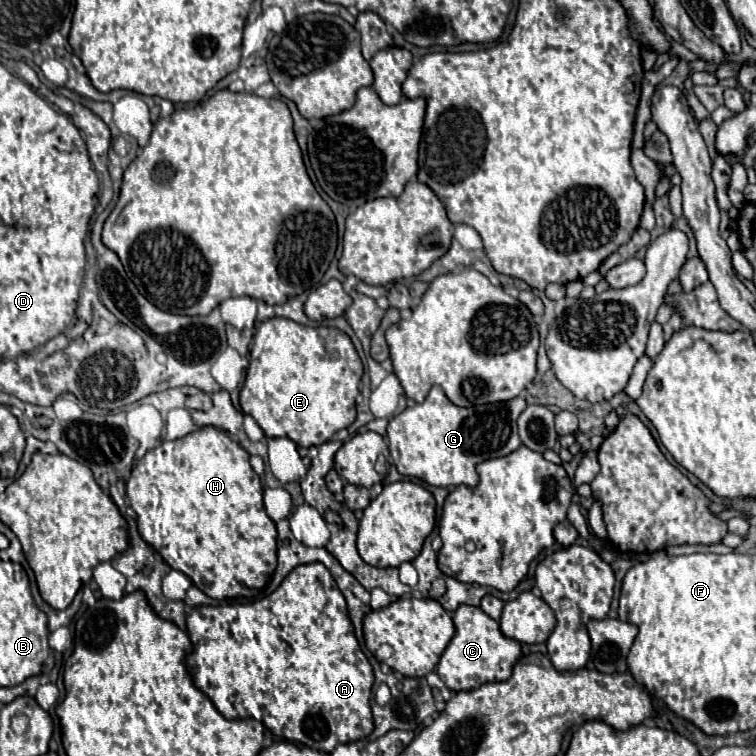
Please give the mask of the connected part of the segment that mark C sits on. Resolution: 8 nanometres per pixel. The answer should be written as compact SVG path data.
M461 606L453 614L453 624L455 636L437 664L437 676L451 692L471 692L485 682L501 682L511 676L513 666L521 656L521 644L505 638L493 618L477 606Z

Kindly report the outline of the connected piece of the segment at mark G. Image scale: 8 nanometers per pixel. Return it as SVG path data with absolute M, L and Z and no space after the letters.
M433 386L425 402L415 404L411 408L405 408L401 414L393 416L387 426L387 440L389 440L389 450L391 458L403 476L419 478L425 480L431 486L459 486L465 484L469 488L475 488L479 484L479 476L475 472L475 466L489 460L489 458L499 458L507 456L513 450L521 446L521 440L517 436L517 416L525 410L527 402L517 396L507 402L497 402L497 404L485 404L477 408L459 408L455 406L441 388Z

